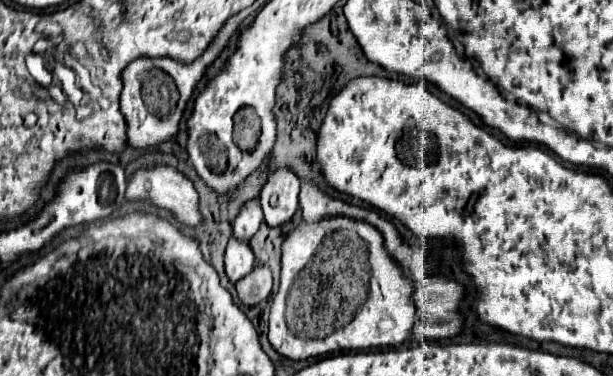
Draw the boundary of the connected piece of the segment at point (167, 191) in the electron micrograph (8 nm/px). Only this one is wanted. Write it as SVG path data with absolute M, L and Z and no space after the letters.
M156 164L156 166L148 166L148 168L138 168L126 186L126 198L128 200L148 200L160 208L168 208L176 214L176 218L180 222L186 222L190 226L196 226L200 222L200 214L198 214L198 194L192 186L192 182L188 180L188 176L184 176L182 172L178 172L174 166L168 164Z

